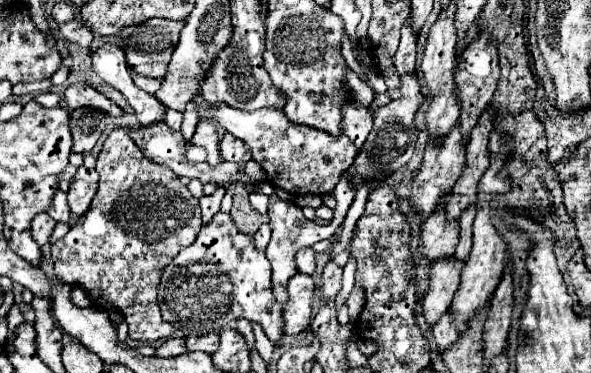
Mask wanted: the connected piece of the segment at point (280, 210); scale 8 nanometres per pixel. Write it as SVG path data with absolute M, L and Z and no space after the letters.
M339 181L337 187L335 187L335 191L333 191L333 195L337 199L337 205L335 205L334 209L334 218L329 225L317 225L315 221L305 219L305 215L303 215L303 211L301 211L299 205L295 205L293 201L283 201L277 195L271 195L271 199L269 199L269 225L271 225L273 233L271 233L271 241L267 245L265 255L267 255L267 259L269 259L271 267L273 267L273 275L271 275L271 281L273 281L273 297L279 303L285 303L287 301L287 281L289 281L289 277L293 277L297 273L295 253L301 247L309 247L309 245L315 245L317 241L329 239L343 223L349 205L353 203L353 197L355 197L355 193L351 191L349 181Z

